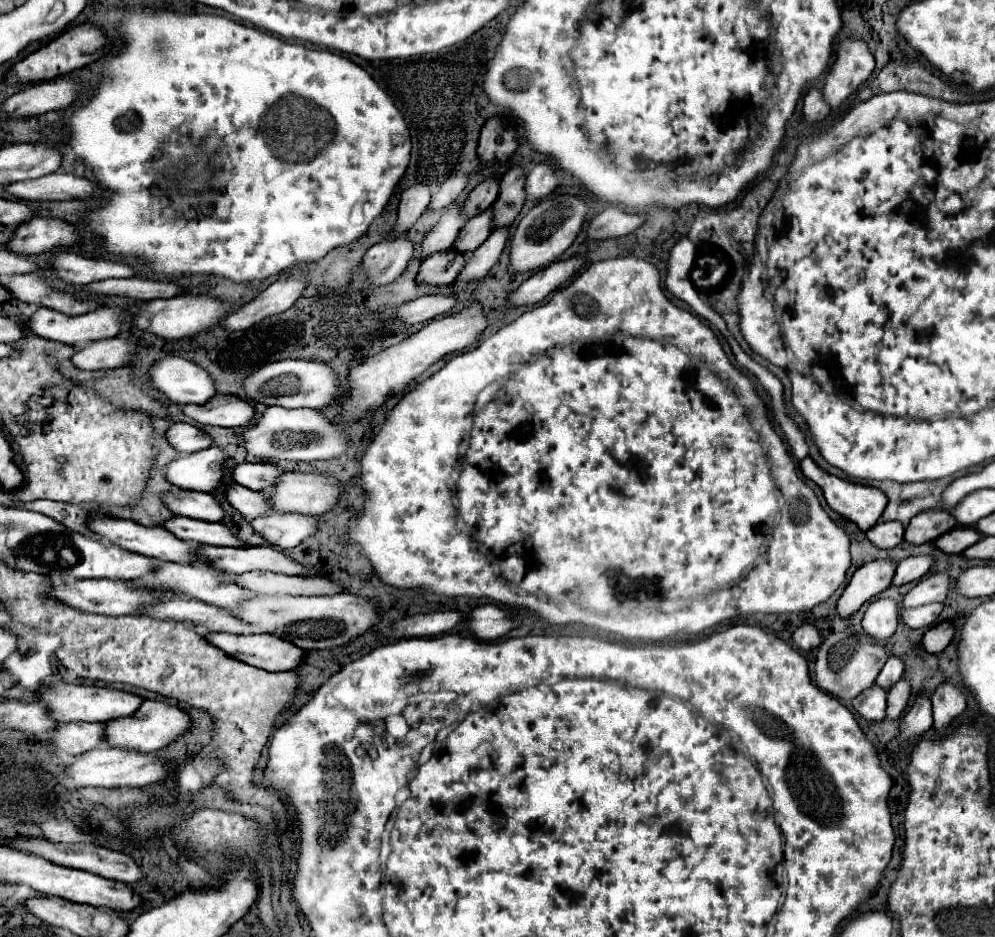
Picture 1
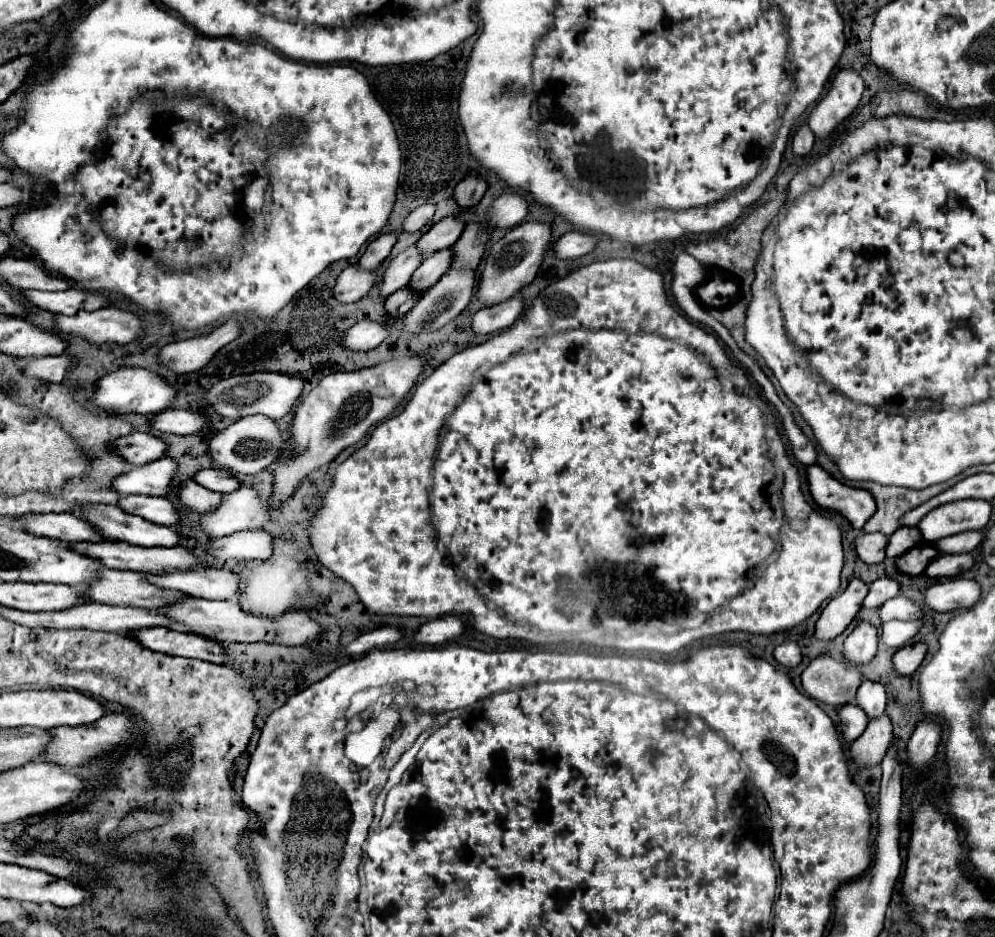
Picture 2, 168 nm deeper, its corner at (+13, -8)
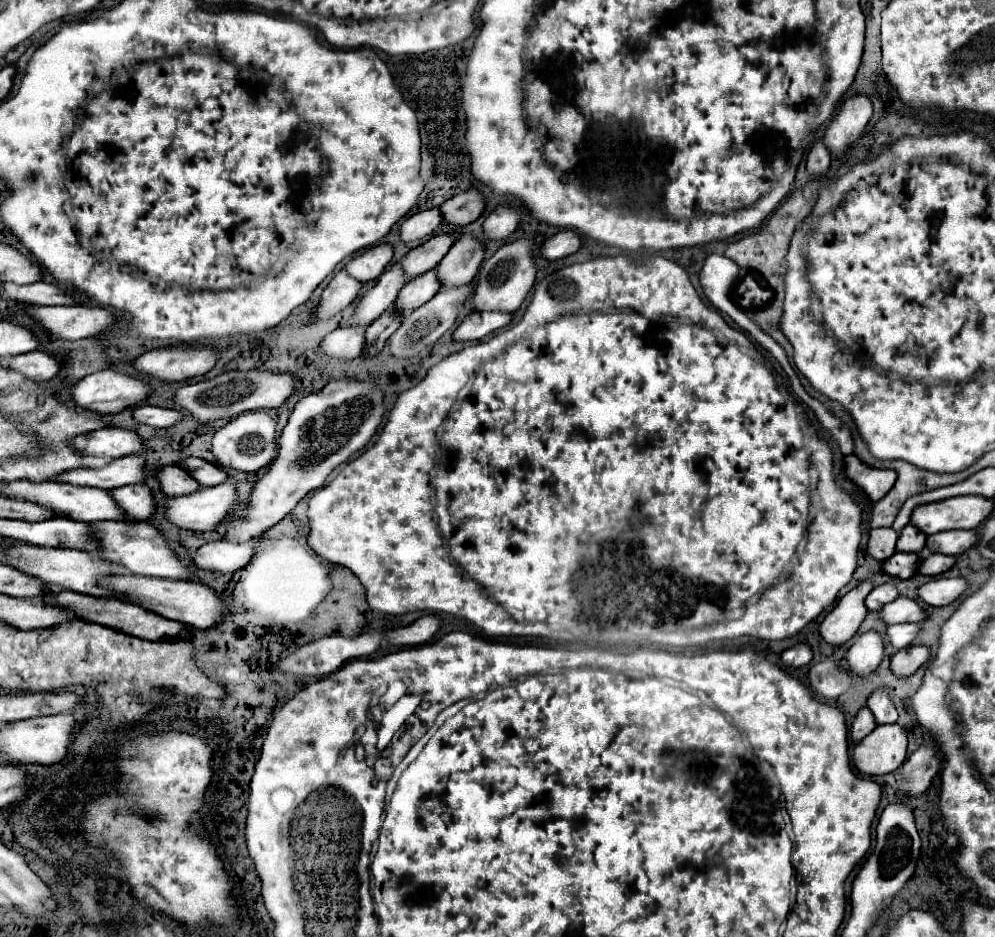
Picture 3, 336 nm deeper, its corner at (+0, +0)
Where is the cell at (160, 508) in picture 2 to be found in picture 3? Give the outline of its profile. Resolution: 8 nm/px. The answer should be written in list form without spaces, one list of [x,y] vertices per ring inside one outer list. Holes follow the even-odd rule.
[[[126,485],[122,489],[114,489],[112,497],[128,515],[132,515],[132,519],[148,521],[156,513],[156,499],[146,485]]]

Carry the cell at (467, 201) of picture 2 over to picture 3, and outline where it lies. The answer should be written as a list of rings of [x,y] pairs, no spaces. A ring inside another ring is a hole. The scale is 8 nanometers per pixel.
[[[472,187],[442,203],[442,213],[444,221],[448,221],[450,225],[468,225],[484,213],[484,207],[486,207],[484,195]]]

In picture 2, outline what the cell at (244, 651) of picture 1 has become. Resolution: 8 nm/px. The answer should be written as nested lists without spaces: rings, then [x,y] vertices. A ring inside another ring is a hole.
[[[151,627],[151,629],[135,629],[131,637],[143,647],[151,651],[159,651],[165,655],[179,655],[179,657],[193,657],[221,665],[223,663],[223,647],[211,639],[195,637],[193,633],[181,633],[167,627]]]

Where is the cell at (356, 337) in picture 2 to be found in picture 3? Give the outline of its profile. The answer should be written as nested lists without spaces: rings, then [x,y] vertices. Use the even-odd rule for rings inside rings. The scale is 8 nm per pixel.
[[[360,327],[336,329],[328,333],[328,337],[324,337],[324,353],[332,357],[340,357],[340,359],[360,357],[364,355],[364,349],[368,345],[364,333],[366,329],[360,329]]]

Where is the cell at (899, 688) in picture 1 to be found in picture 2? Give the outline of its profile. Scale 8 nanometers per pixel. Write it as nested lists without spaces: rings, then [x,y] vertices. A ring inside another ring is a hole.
[[[887,715],[871,719],[859,739],[851,743],[851,757],[859,767],[881,765],[889,745],[893,741],[893,727]]]

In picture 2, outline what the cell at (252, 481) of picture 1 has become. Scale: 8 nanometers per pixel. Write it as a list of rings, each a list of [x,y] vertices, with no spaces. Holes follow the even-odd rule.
[[[205,469],[193,475],[193,481],[207,487],[209,491],[217,491],[217,493],[231,493],[237,487],[241,487],[241,481],[223,469]]]

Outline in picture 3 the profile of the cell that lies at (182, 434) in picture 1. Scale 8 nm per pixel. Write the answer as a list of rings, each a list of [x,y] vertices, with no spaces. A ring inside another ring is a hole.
[[[106,427],[86,435],[78,435],[72,445],[84,455],[108,455],[114,459],[142,453],[146,449],[144,441],[136,435],[136,431],[120,427]]]

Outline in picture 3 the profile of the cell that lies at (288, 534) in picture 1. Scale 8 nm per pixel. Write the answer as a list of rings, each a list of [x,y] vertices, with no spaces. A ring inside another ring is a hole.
[[[218,539],[202,545],[196,551],[196,565],[204,571],[214,573],[232,573],[242,569],[254,555],[252,543],[236,543],[230,539]]]

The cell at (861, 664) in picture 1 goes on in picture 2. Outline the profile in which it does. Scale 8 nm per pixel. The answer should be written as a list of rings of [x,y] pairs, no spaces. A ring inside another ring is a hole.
[[[829,655],[813,659],[801,675],[801,685],[807,695],[833,707],[853,703],[861,683],[863,677],[857,667],[849,665],[845,659],[837,661]]]

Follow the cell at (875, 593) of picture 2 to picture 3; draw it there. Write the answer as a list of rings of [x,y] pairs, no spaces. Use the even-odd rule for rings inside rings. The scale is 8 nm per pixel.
[[[884,583],[872,589],[872,593],[866,597],[866,607],[868,611],[878,611],[882,609],[882,605],[894,601],[898,597],[898,589],[892,583]]]

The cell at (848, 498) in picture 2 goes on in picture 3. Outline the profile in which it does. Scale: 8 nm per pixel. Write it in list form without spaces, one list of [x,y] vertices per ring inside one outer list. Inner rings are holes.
[[[856,455],[844,457],[844,475],[846,475],[846,479],[850,479],[854,485],[858,485],[866,493],[870,503],[880,501],[892,489],[894,481],[896,481],[894,471],[870,469],[864,463],[860,463],[860,459],[856,459]]]

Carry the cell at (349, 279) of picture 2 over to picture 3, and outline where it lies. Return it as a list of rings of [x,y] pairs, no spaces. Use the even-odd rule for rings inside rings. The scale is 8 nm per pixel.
[[[346,269],[338,271],[322,293],[320,317],[330,317],[332,313],[338,313],[344,307],[348,307],[358,297],[360,289],[362,289],[362,283],[352,279]]]

